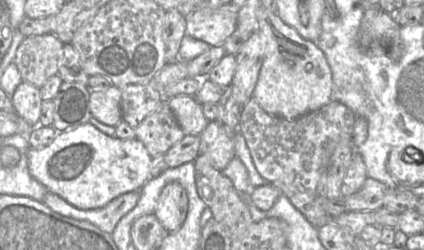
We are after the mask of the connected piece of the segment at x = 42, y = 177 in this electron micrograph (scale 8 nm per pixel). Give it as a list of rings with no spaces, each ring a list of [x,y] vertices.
[[[90,123],[59,132],[55,140],[42,149],[27,151],[31,176],[46,188],[79,209],[105,206],[118,196],[139,191],[150,179],[152,157],[137,138],[108,136]]]

